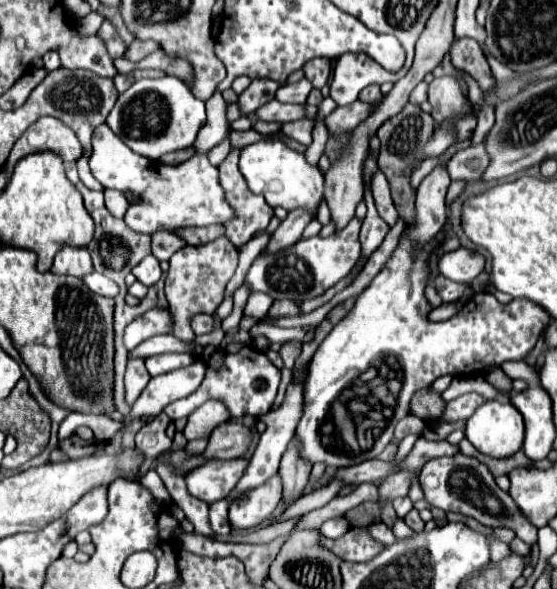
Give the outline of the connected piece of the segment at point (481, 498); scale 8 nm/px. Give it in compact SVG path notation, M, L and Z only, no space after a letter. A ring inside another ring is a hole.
M455 453L451 457L435 457L427 461L425 467L421 469L419 481L425 493L425 501L431 503L433 507L439 507L443 511L459 511L487 527L503 525L515 529L517 537L523 539L529 547L537 543L537 529L533 525L527 525L523 513L519 513L519 507L511 501L509 493L497 487L489 467L477 461L475 457L467 457L463 453Z

